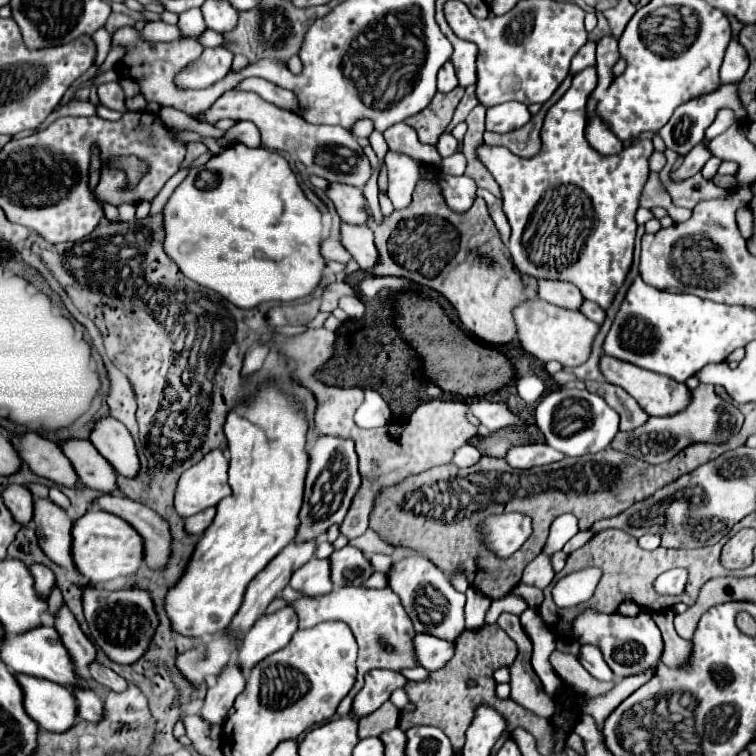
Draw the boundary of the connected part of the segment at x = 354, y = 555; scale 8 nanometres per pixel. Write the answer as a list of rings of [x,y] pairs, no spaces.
[[[346,545],[340,551],[334,551],[330,555],[330,563],[330,579],[334,587],[362,585],[374,571],[370,561],[362,555],[362,551],[350,545]]]

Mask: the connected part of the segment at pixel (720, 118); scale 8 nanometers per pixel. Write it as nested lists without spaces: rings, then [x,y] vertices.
[[[720,111],[720,113],[717,113],[714,122],[706,130],[705,138],[708,140],[715,138],[720,133],[724,133],[732,123],[736,123],[734,115],[730,111]]]

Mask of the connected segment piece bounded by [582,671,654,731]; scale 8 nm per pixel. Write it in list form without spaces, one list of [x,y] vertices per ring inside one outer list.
[[[642,671],[640,675],[630,675],[628,679],[618,681],[608,693],[598,695],[598,697],[592,697],[592,699],[586,699],[582,711],[588,713],[590,717],[594,717],[596,725],[598,725],[600,731],[602,731],[604,719],[608,719],[608,715],[610,715],[628,695],[632,695],[638,687],[642,687],[652,675],[654,675],[654,671]]]

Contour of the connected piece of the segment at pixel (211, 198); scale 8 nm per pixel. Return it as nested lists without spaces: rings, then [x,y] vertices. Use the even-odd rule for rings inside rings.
[[[232,143],[224,153],[210,157],[202,167],[188,171],[186,179],[174,189],[164,205],[164,251],[180,267],[180,271],[202,287],[220,293],[224,299],[242,309],[252,309],[266,301],[296,301],[310,295],[326,267],[320,255],[322,215],[304,197],[296,175],[280,153],[266,149],[250,149]],[[200,175],[208,175],[210,185],[200,187]]]

